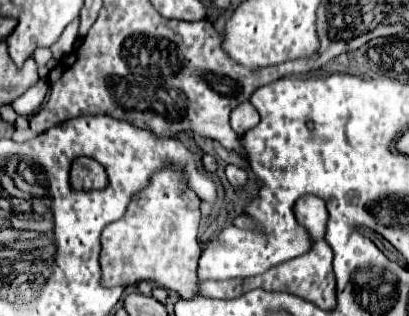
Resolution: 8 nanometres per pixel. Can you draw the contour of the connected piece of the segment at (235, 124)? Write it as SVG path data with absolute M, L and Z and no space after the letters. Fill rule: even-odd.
M243 103L231 113L231 127L235 133L245 133L255 127L255 123L259 123L259 113L253 109L251 103Z

